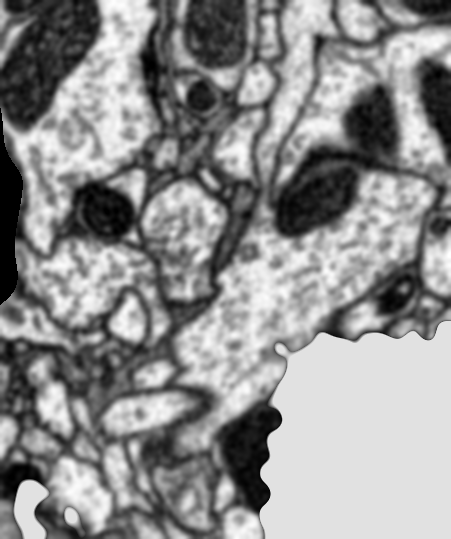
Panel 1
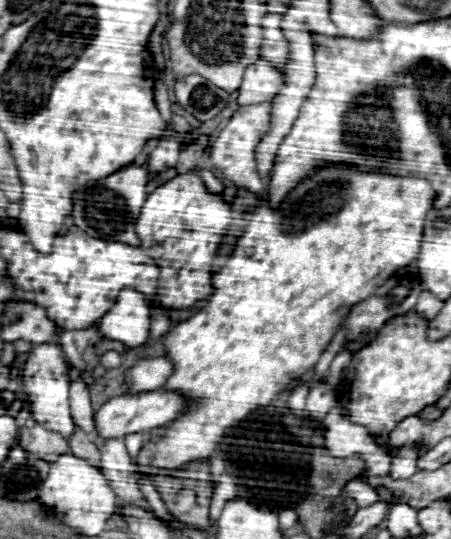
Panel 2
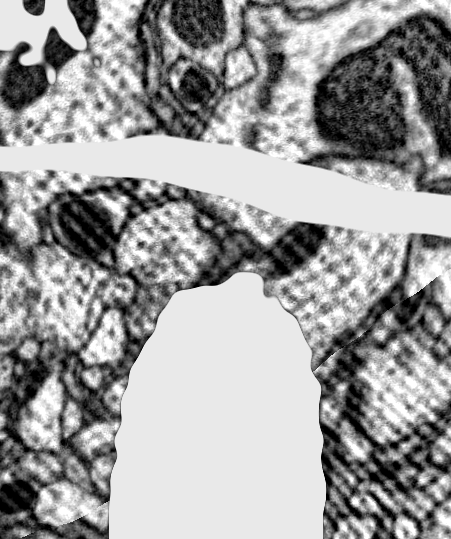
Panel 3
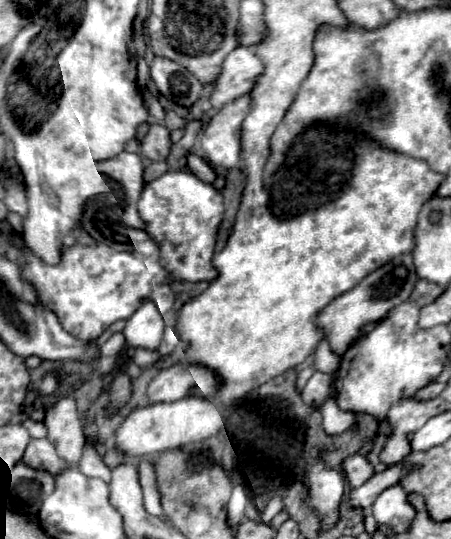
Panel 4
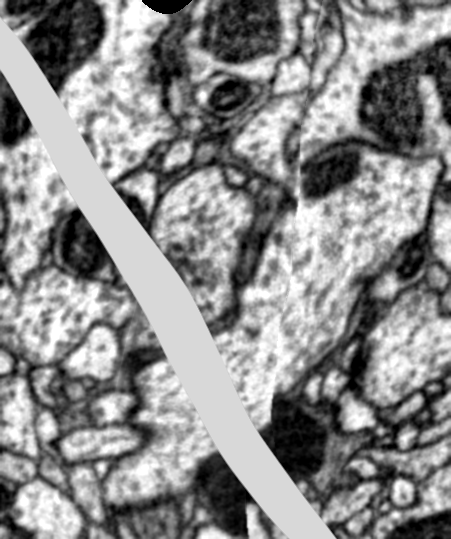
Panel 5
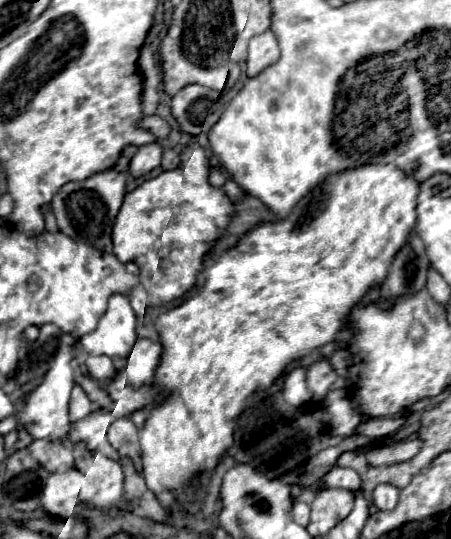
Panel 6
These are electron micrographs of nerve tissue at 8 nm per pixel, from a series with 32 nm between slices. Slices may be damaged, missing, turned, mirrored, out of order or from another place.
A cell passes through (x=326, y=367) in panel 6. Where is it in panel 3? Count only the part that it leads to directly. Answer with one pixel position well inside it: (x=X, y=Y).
(x=331, y=411)

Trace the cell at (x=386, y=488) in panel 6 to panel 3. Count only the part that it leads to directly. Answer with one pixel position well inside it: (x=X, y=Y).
(x=405, y=529)

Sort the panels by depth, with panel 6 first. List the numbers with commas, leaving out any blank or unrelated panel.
6, 3, 5, 2, 1, 4

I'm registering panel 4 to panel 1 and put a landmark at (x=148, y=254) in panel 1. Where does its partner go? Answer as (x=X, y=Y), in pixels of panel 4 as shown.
(x=148, y=236)

